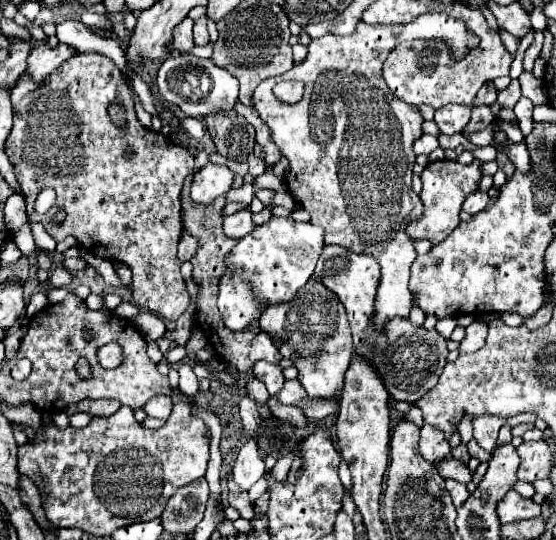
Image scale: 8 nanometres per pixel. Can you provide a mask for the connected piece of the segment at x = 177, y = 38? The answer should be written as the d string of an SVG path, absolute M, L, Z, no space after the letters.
M189 17L175 27L173 45L179 53L187 53L193 47L193 31L191 29L193 29L193 19L189 19Z

